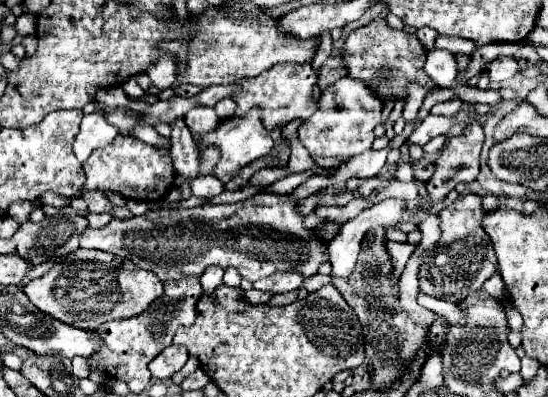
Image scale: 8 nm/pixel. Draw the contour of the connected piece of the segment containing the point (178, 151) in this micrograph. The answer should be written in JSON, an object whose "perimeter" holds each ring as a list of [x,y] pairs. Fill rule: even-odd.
{"perimeter":[[[177,119],[171,123],[171,161],[179,175],[183,175],[187,181],[199,175],[199,155],[197,145],[193,141],[193,135],[189,133],[183,119]]]}

